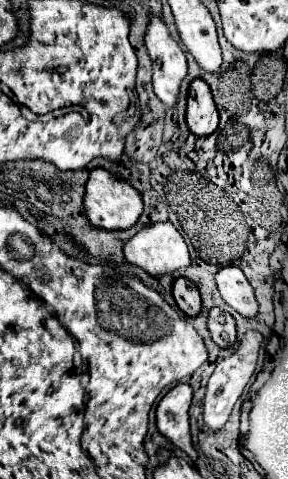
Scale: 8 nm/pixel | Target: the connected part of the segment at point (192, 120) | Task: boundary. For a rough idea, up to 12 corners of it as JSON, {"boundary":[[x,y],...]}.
{"boundary":[[203,79],[187,95],[187,127],[203,137],[219,125],[219,113]]}

